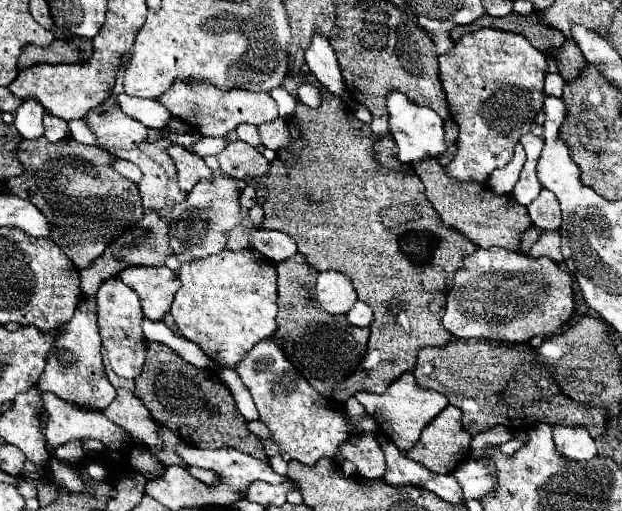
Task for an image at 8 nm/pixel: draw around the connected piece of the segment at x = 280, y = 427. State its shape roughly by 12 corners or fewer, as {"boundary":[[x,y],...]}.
{"boundary":[[275,335],[237,365],[281,457],[333,459],[353,431]]}

